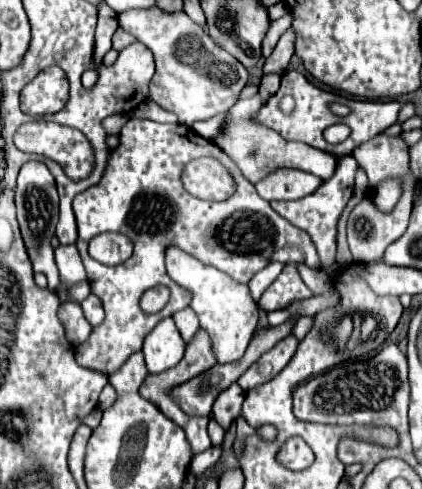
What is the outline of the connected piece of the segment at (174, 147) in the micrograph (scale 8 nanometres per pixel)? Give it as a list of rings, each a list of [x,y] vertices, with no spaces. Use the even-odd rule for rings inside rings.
[[[135,117],[129,119],[119,133],[119,145],[109,153],[101,183],[89,187],[89,191],[81,191],[73,199],[73,211],[79,229],[79,239],[75,245],[83,259],[91,293],[97,295],[105,307],[105,321],[95,327],[91,337],[75,349],[75,359],[81,367],[103,375],[113,375],[131,353],[139,351],[145,335],[163,317],[171,317],[175,311],[189,305],[189,297],[173,297],[173,279],[169,279],[165,271],[165,249],[169,245],[181,247],[195,259],[225,271],[239,283],[249,283],[257,271],[273,261],[277,251],[291,245],[299,249],[303,259],[301,263],[325,271],[331,279],[339,273],[357,275],[353,263],[323,267],[309,235],[277,215],[269,201],[257,195],[255,187],[241,175],[237,165],[227,155],[221,155],[211,141],[181,124],[161,125]],[[165,155],[209,155],[219,159],[231,173],[237,191],[225,201],[197,199],[181,185],[181,161],[171,161],[171,165],[165,165]],[[105,231],[123,233],[135,243],[135,251],[125,263],[109,267],[89,257],[89,239]],[[155,285],[167,285],[171,289],[171,299],[159,313],[149,315],[139,307],[139,299],[145,289]]]

